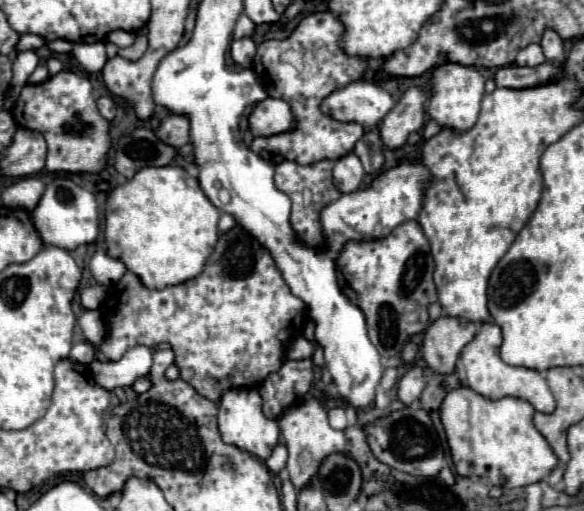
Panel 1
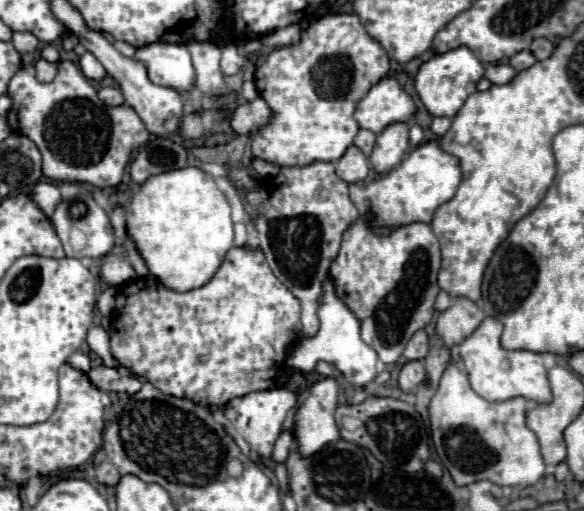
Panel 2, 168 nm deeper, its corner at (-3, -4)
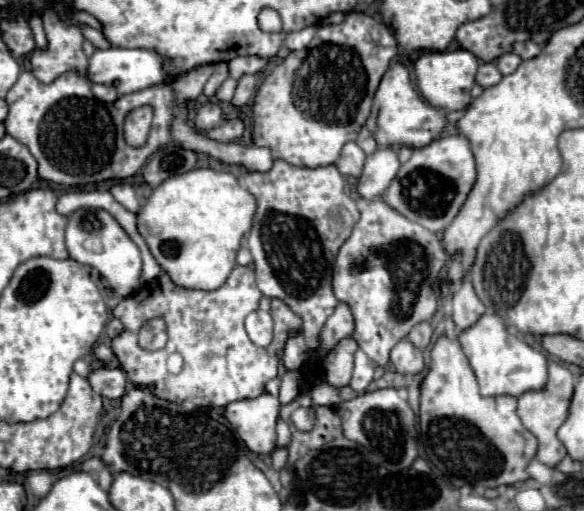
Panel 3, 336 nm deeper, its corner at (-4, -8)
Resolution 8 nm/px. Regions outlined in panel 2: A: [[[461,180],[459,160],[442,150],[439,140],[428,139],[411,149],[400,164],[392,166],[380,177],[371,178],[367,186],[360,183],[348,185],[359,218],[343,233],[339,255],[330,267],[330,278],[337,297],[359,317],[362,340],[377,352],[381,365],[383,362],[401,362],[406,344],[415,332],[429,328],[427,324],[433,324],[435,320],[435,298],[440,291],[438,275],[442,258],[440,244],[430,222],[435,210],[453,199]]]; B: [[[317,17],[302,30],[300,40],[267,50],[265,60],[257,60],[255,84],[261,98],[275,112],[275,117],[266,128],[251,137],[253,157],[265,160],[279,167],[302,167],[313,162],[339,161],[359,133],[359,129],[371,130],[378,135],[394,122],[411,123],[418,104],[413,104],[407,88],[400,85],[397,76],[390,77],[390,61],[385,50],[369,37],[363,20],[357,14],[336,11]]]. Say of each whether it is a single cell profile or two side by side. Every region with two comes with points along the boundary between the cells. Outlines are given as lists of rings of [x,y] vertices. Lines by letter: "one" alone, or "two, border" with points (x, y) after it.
A: two, border (358, 219), (361, 219), (376, 235), (386, 235), (400, 225), (413, 221), (429, 223)
B: two, border (388, 76), (379, 80), (355, 105), (353, 116), (360, 128)

